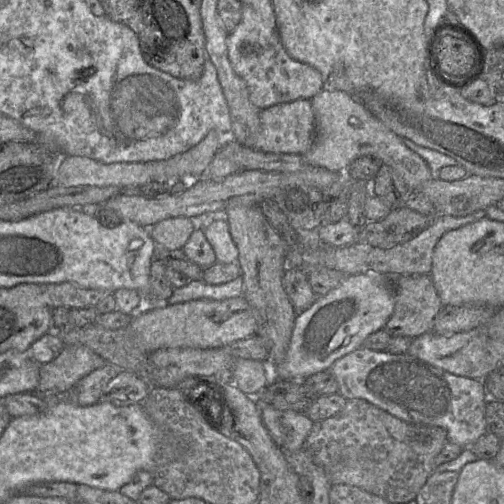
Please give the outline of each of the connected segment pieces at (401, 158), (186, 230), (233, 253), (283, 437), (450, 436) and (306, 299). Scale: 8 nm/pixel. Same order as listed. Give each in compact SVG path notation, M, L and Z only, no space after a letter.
M323 89L311 99L311 104L315 116L315 141L302 155L309 165L344 172L356 158L372 156L392 167L413 191L434 179L425 160L410 150L401 137L373 116L353 95Z
M172 217L157 222L148 230L158 247L180 250L196 228L192 218Z
M226 219L213 221L204 229L204 235L215 252L217 263L237 262L238 249L232 239Z
M254 396L262 420L278 446L287 452L304 449L314 422L306 415L295 411L282 411Z
M362 347L336 360L325 371L335 376L339 385L338 393L345 399L364 399L403 421L441 427L447 432L447 442L462 448L468 448L487 433L484 418L487 393L481 380L452 374L408 353L392 354Z
M286 269L282 284L297 313L310 308L318 298L311 288L306 273L300 269Z

